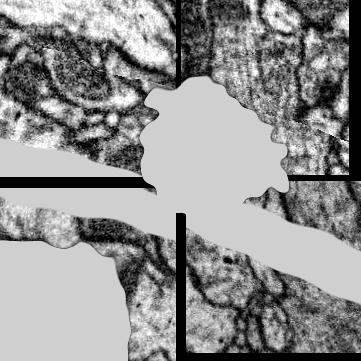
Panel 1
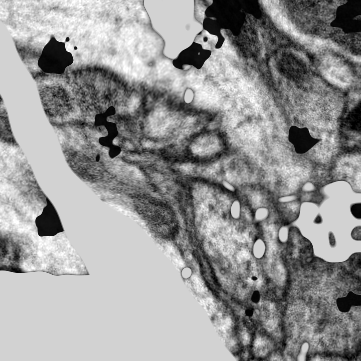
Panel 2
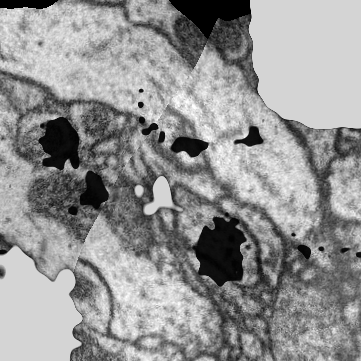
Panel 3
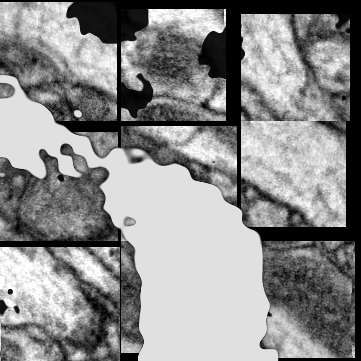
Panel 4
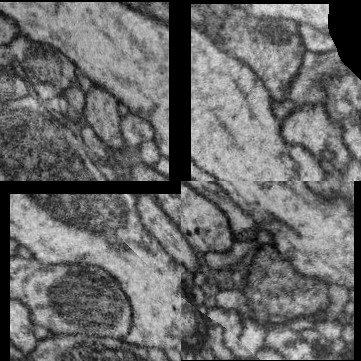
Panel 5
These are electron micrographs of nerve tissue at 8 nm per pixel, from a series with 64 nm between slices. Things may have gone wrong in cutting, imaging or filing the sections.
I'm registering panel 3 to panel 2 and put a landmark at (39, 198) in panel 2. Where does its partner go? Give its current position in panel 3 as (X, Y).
(53, 208)

